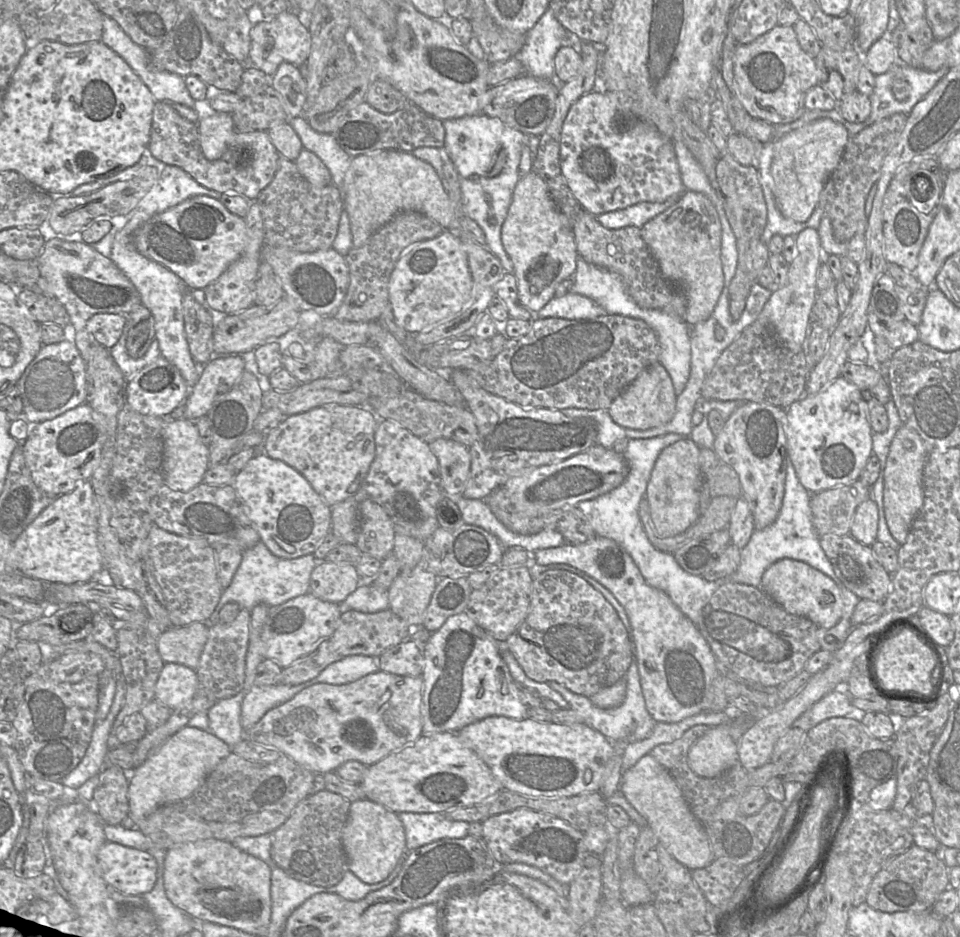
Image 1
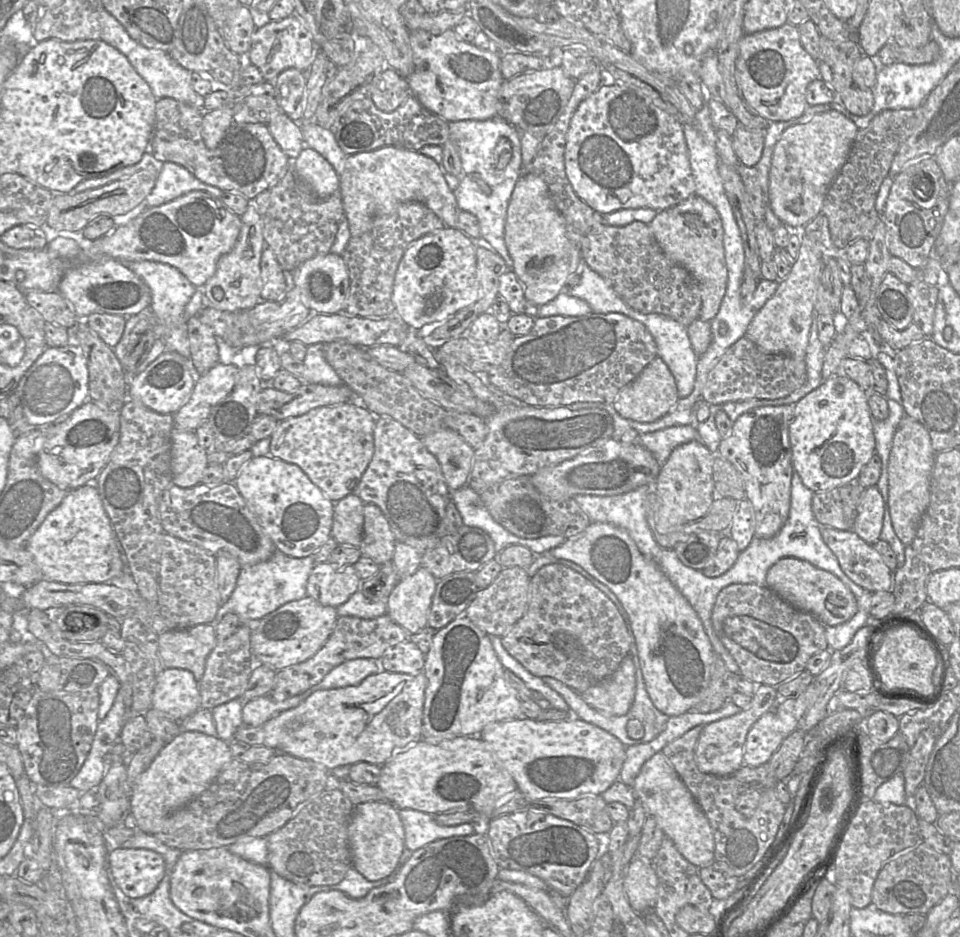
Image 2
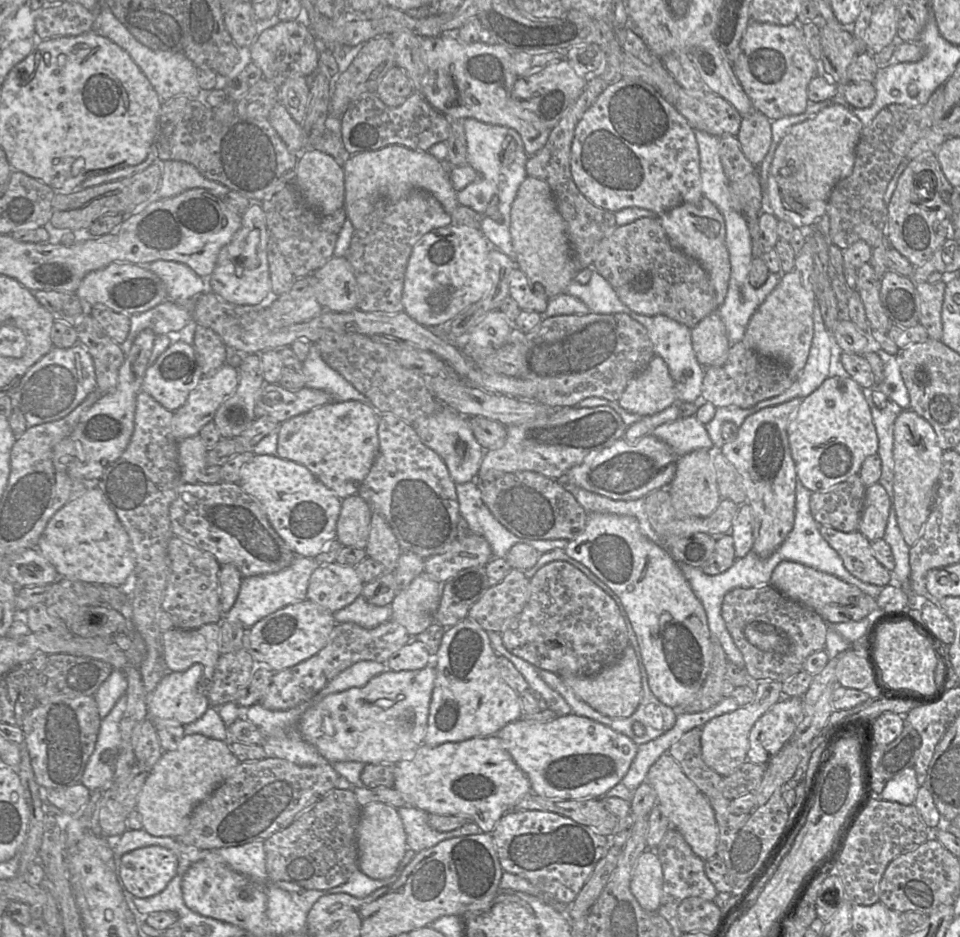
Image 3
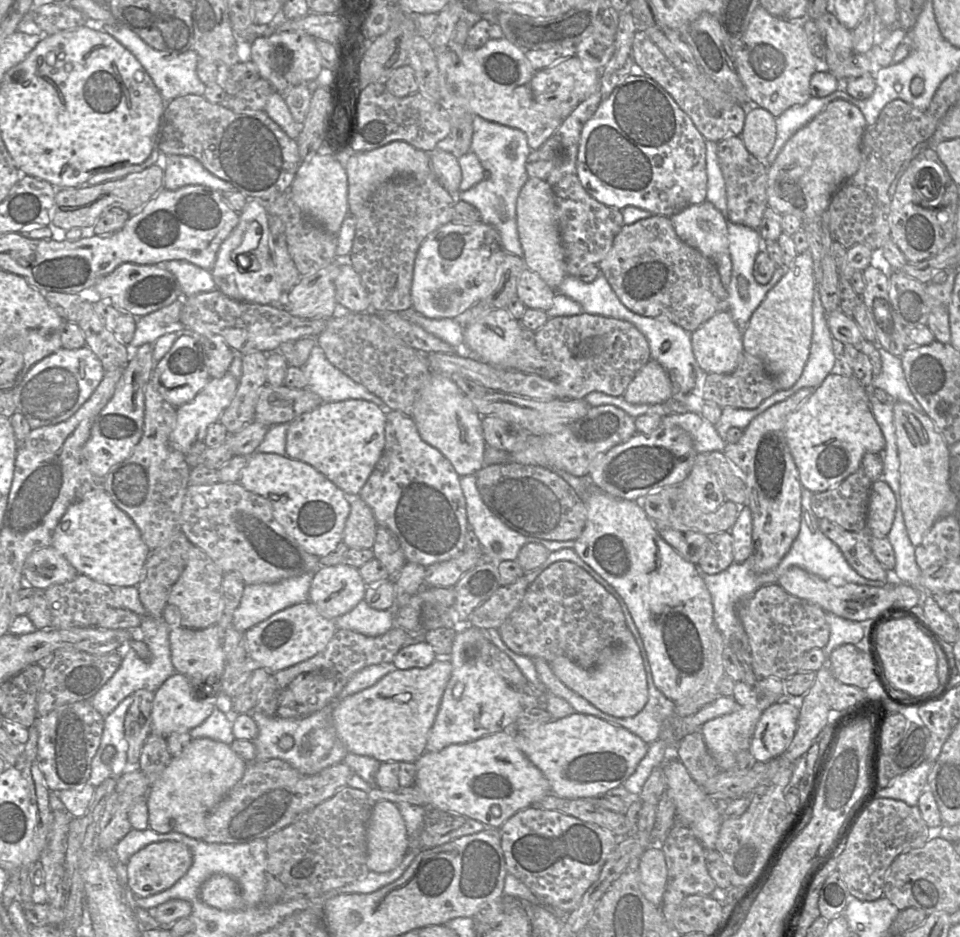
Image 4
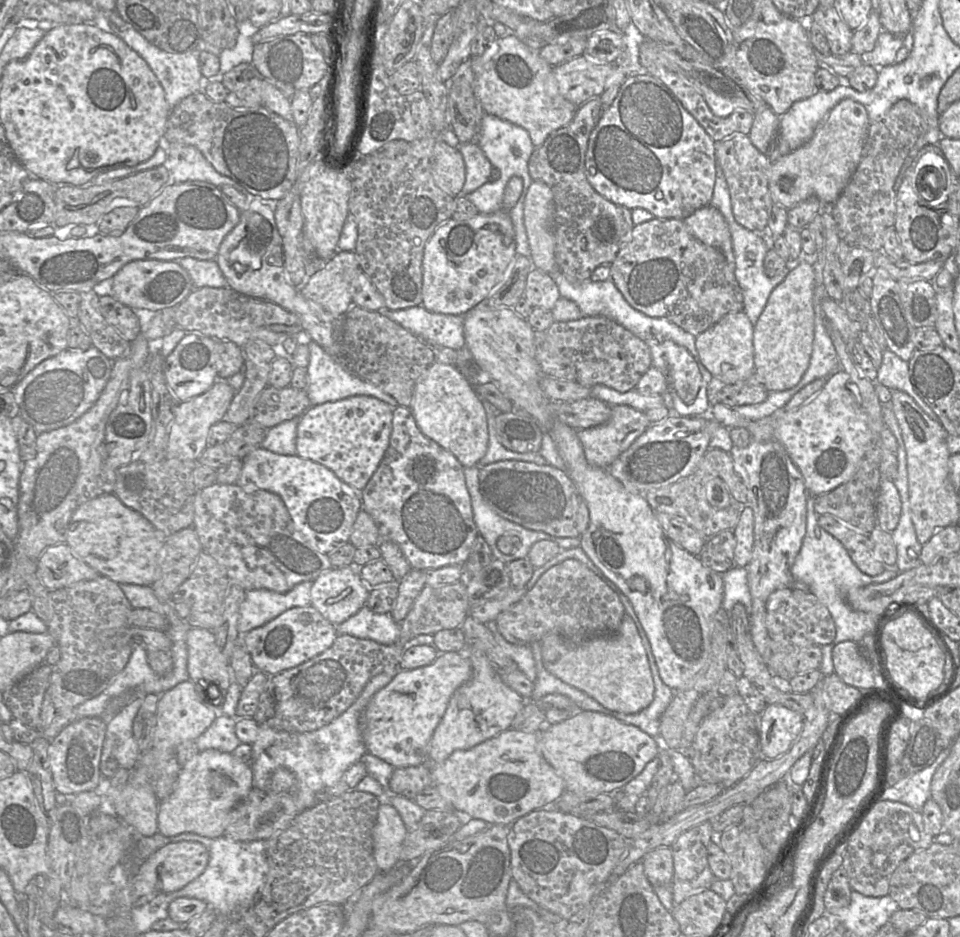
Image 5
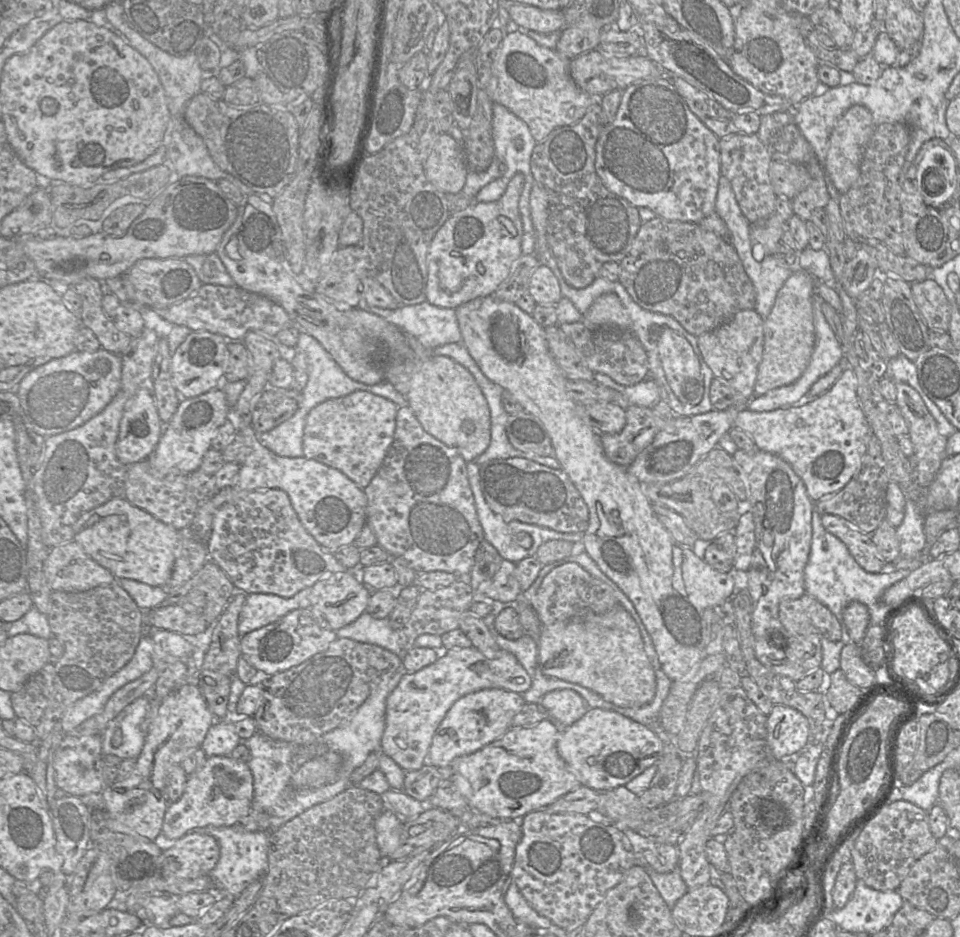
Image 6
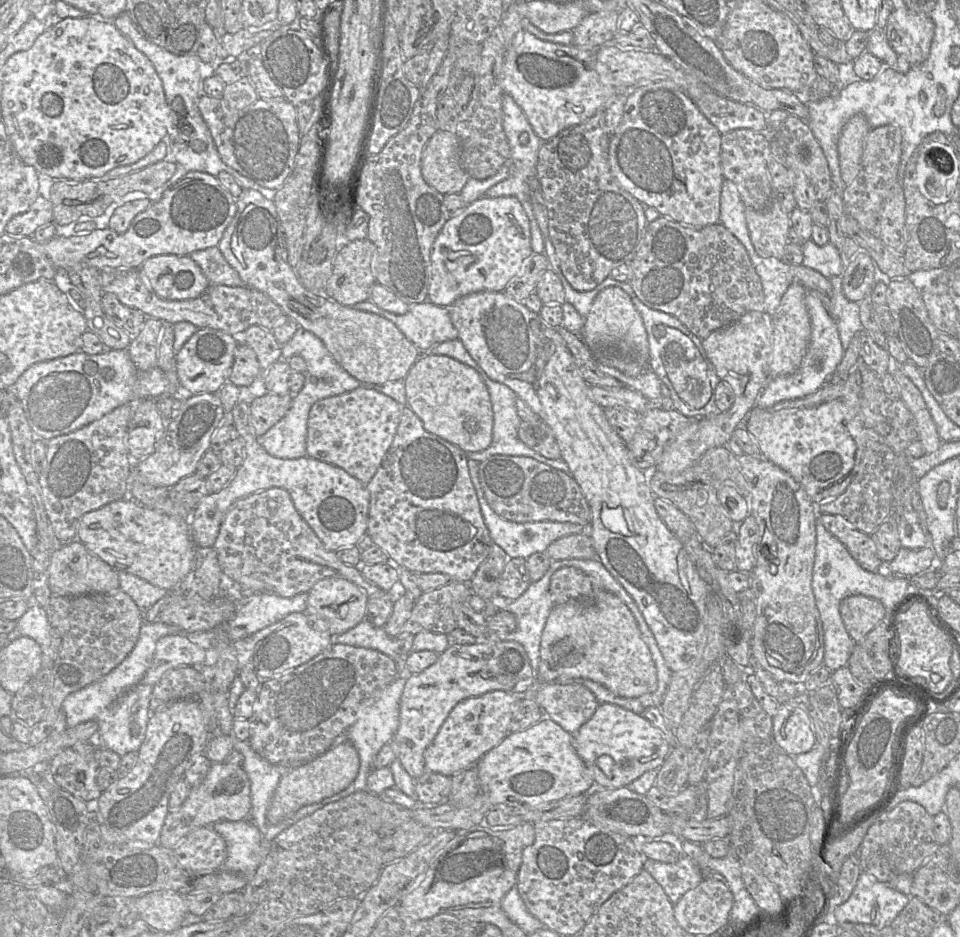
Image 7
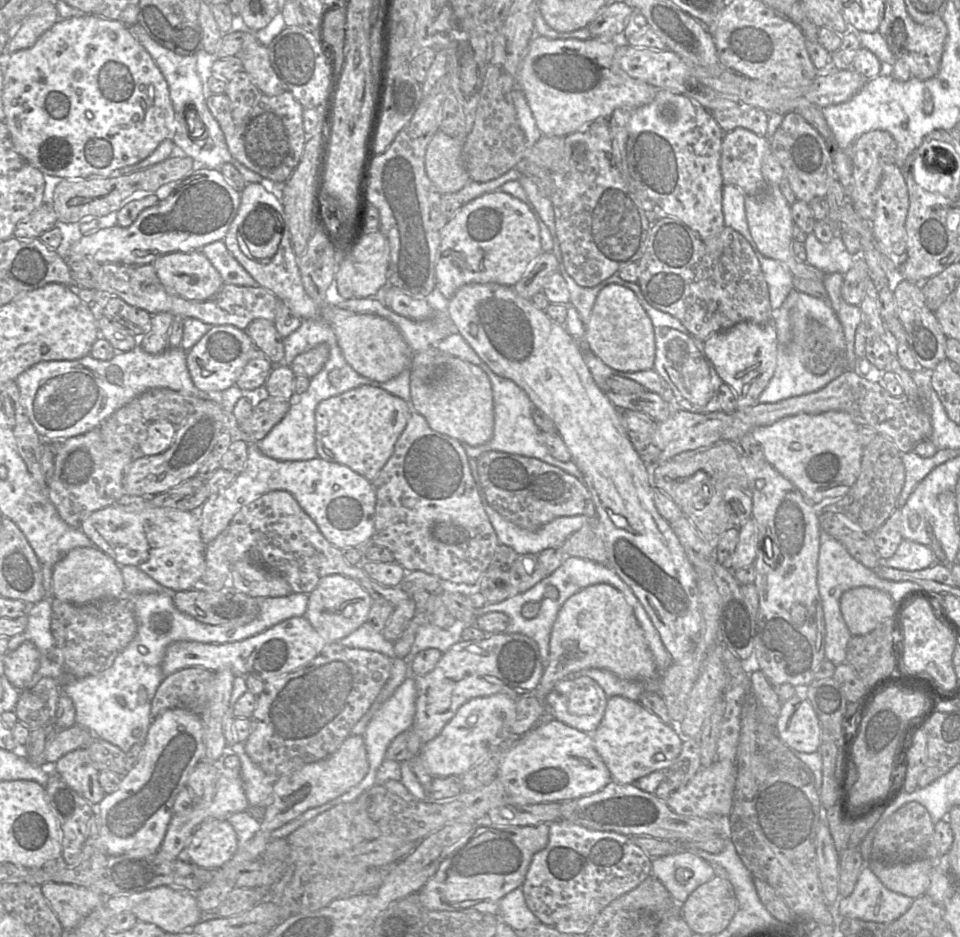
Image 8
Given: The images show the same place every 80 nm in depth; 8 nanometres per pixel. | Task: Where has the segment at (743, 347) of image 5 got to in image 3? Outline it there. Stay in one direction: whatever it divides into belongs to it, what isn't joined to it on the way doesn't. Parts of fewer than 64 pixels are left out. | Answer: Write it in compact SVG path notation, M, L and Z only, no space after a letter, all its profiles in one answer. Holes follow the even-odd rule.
M718 312L709 314L691 329L691 341L696 359L704 368L722 365L731 347Z

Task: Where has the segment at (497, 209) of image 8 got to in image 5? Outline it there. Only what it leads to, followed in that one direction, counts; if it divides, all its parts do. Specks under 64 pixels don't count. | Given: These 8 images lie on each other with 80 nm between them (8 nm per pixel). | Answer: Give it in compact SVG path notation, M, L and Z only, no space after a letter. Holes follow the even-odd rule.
M513 176L503 194L503 208L468 219L450 218L427 240L422 260L422 306L430 312L464 316L504 281L504 272L517 254L509 211L517 203L523 181Z

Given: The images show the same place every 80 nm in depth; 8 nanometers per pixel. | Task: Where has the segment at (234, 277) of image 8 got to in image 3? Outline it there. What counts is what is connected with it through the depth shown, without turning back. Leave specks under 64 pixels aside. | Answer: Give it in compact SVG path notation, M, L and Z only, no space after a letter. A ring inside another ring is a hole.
M156 260L141 266L146 266L163 281L167 293L166 301L188 301L202 293L210 292L208 279L198 276L185 264Z

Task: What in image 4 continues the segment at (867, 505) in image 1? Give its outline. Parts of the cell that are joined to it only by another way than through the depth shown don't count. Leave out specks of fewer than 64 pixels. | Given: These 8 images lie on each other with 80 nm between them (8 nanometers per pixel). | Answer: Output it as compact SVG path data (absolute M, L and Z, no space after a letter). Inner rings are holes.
M879 479L872 483L870 489L866 531L875 538L888 535L896 511L896 498L890 486Z

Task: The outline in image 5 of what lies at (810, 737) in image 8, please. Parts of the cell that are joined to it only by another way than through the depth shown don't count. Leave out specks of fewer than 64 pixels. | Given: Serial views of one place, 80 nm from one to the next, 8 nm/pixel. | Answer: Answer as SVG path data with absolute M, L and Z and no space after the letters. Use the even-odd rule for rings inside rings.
M769 704L758 716L758 735L762 758L785 754L798 739L804 718L780 704Z

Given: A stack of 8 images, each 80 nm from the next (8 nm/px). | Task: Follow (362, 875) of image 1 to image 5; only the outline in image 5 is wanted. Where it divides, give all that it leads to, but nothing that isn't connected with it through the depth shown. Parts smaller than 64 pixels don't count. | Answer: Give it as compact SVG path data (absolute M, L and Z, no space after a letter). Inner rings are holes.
M383 801L373 829L373 855L379 871L389 871L399 864L399 855L407 829L397 812Z

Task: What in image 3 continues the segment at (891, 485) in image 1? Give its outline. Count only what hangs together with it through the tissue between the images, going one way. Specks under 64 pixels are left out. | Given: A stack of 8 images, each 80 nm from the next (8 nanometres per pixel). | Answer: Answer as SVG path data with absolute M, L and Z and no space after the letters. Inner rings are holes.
M902 410L894 424L894 506L896 519L901 534L910 547L918 540L925 522L934 503L936 487L941 471L942 455L944 451L937 445L937 436L933 427L921 416L912 410Z

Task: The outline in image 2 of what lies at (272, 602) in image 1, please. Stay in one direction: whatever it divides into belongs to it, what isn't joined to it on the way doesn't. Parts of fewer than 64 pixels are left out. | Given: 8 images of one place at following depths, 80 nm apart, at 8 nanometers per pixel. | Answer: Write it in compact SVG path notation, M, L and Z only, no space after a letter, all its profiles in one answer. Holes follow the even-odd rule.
M276 550L265 561L242 566L236 587L227 602L220 605L214 623L227 613L235 613L242 623L253 625L282 605L306 597L308 578L315 565L313 555L295 558Z

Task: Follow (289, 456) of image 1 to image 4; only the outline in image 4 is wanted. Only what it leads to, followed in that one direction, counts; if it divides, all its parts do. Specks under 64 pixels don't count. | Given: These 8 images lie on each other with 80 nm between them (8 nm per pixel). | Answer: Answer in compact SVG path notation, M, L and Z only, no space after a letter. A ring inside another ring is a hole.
M348 399L322 403L288 424L286 455L314 467L347 496L359 496L382 455L385 424L386 414L372 402Z

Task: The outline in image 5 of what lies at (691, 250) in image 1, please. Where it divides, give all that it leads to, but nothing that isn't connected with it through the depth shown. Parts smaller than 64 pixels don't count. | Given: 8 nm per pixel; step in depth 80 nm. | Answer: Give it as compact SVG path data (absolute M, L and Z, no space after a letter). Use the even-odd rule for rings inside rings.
M707 205L694 211L683 220L688 231L706 245L719 249L732 269L735 259L731 233L727 221L714 206Z

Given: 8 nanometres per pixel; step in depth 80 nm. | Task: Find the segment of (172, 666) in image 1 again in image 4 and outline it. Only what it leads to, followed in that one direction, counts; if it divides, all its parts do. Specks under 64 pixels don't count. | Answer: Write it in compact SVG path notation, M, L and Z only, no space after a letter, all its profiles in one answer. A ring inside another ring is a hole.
M175 673L154 692L151 733L166 738L173 732L189 732L215 708L213 702L196 697L187 677Z

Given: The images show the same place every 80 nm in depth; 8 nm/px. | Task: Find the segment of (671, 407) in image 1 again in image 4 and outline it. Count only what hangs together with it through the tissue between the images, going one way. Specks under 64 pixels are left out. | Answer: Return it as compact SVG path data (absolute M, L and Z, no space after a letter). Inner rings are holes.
M652 358L626 388L624 399L631 404L663 404L672 398L668 372Z

